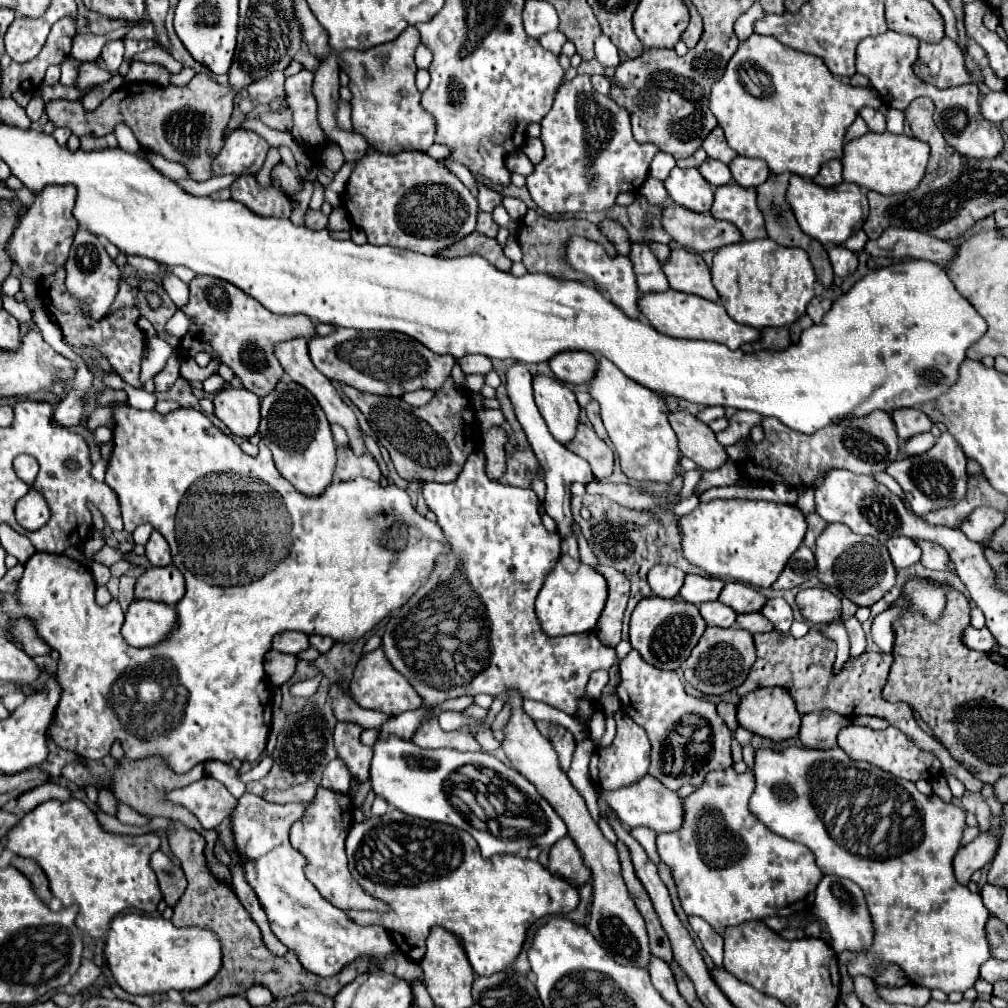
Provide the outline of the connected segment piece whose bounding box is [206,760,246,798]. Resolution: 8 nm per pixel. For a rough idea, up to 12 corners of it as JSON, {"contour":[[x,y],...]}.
{"contour":[[210,760],[206,774],[222,782],[236,798],[246,792],[238,770]]}

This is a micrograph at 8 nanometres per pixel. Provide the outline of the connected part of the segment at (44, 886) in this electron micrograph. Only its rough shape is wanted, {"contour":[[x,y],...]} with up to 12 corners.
{"contour":[[14,856],[10,864],[32,880],[36,894],[52,898],[44,870],[36,860]]}

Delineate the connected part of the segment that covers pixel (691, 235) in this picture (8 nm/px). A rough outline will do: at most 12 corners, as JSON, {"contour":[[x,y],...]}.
{"contour":[[678,204],[662,224],[698,254],[742,240],[740,230]]}

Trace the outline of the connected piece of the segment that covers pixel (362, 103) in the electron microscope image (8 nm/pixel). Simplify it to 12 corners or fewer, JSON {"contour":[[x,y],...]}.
{"contour":[[416,28],[344,50],[352,124],[372,150],[428,150]]}

